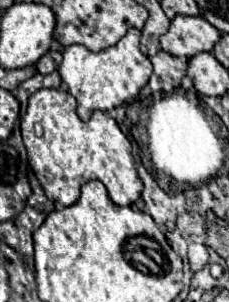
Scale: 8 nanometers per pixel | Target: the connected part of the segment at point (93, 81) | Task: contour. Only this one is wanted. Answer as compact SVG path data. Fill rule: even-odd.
M131 28L115 46L91 52L81 44L67 46L63 50L63 62L57 68L61 74L61 80L67 84L69 94L77 100L77 116L81 120L89 120L93 110L113 110L133 98L137 98L139 90L147 84L152 75L153 66L145 54L139 50L139 38L141 32L137 28Z

